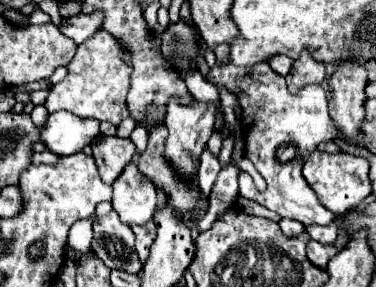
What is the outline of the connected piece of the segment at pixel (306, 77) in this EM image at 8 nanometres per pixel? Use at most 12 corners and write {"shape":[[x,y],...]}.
{"shape":[[302,52],[286,76],[294,94],[308,84],[322,84],[324,64]]}

